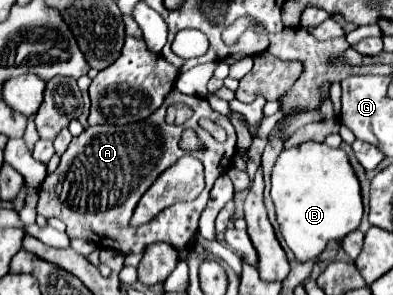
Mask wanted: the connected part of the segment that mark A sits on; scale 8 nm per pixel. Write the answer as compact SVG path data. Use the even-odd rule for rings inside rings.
M173 89L163 105L151 113L147 119L129 123L129 125L95 125L87 127L79 137L75 137L69 145L69 149L63 153L59 169L49 175L43 183L43 189L39 193L39 205L37 213L43 217L57 217L67 225L67 233L71 237L87 239L97 245L103 243L107 249L121 251L125 255L131 253L141 253L147 245L157 243L157 241L167 241L177 249L185 249L191 241L191 237L197 231L197 221L201 211L205 209L209 201L209 191L215 183L215 179L227 171L227 167L233 161L235 145L237 145L237 135L235 129L233 133L227 133L225 143L217 143L205 129L199 127L199 119L207 117L211 121L219 121L221 115L211 109L207 99L201 97L189 97ZM171 103L189 103L193 109L193 117L185 125L169 125L165 121L165 109ZM185 127L191 127L199 133L199 137L205 143L205 151L183 151L179 147L179 137ZM183 155L195 155L203 163L205 174L205 187L193 203L175 203L165 208L151 223L143 227L131 227L129 219L133 215L133 209L145 189L159 177L165 169L175 165L175 161Z

